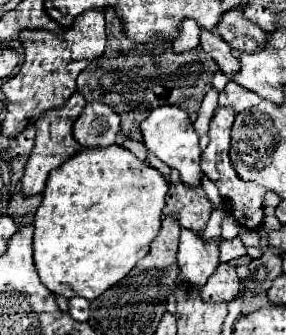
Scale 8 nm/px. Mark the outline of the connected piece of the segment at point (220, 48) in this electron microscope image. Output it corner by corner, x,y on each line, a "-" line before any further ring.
201,31
201,47
213,57
213,61
219,65
219,71
229,79
233,79
233,73
239,73
237,53
233,53
233,49
227,47
227,43
217,33

